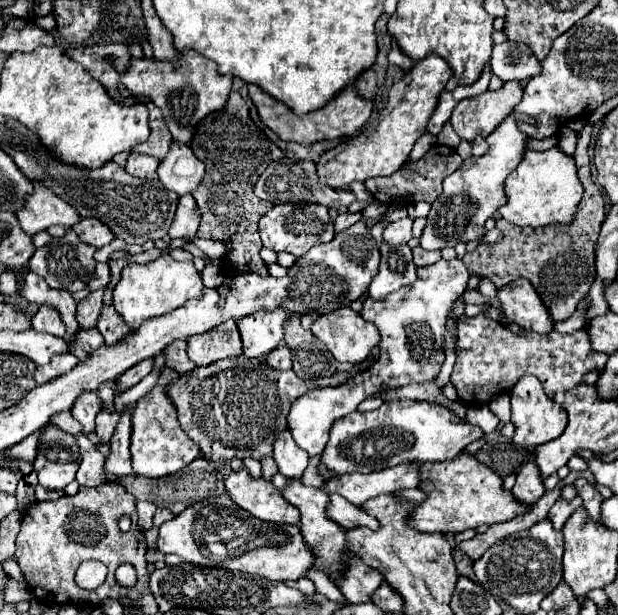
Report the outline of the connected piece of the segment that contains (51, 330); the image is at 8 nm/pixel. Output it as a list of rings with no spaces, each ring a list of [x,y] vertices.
[[[41,306],[39,312],[31,318],[31,326],[37,332],[45,332],[45,334],[53,334],[53,336],[65,336],[65,326],[59,318],[59,312],[55,308],[49,306]]]

